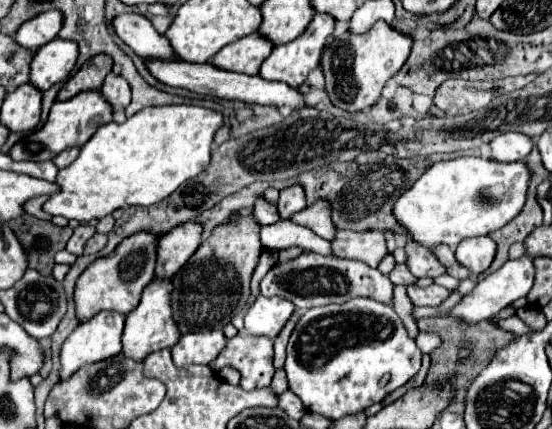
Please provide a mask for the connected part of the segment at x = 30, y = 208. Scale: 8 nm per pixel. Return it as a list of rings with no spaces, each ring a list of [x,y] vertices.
[[[39,196],[39,198],[33,198],[31,202],[27,202],[25,204],[25,212],[29,212],[31,216],[35,216],[35,218],[53,218],[53,216],[49,216],[47,212],[43,212],[43,204],[45,204],[45,200],[47,200],[47,196]]]

